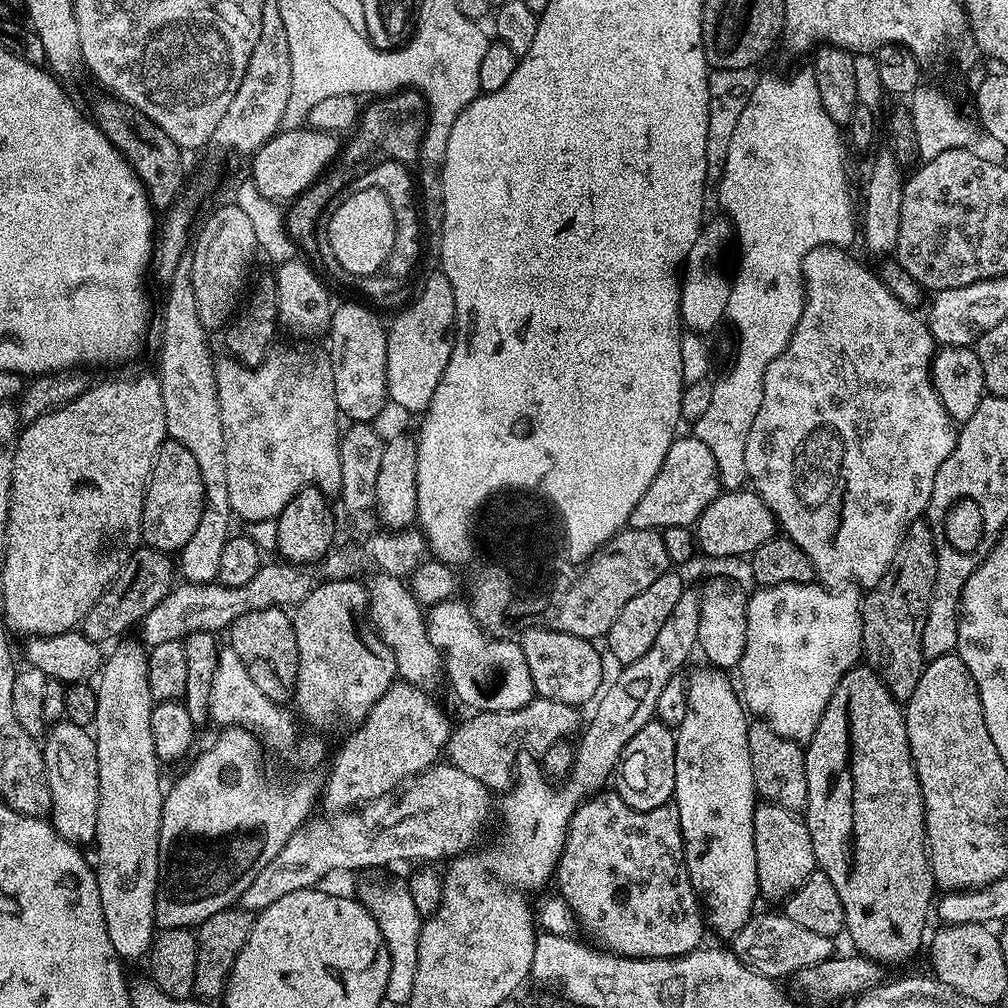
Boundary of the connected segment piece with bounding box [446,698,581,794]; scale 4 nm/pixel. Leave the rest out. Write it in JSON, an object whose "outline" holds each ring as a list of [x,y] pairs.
{"outline":[[[539,698],[518,710],[473,711],[469,720],[462,721],[457,728],[455,725],[451,731],[446,745],[447,763],[470,774],[470,778],[478,778],[478,782],[482,782],[493,793],[503,793],[513,787],[514,765],[521,754],[543,754],[553,744],[568,738],[564,736],[570,735],[576,727],[581,727],[580,716],[576,712],[579,711],[571,704]]]}

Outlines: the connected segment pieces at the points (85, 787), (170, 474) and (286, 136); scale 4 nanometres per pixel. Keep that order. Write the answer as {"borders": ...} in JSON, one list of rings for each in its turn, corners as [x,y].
{"borders":[[[[67,722],[54,724],[43,741],[42,751],[44,769],[48,775],[48,793],[52,799],[52,827],[71,844],[91,845],[98,826],[98,750],[95,735],[82,726]]],[[[171,438],[165,439],[156,455],[148,486],[144,489],[144,509],[140,523],[143,543],[167,554],[179,553],[186,542],[194,538],[198,518],[202,518],[203,505],[204,491],[198,462],[194,462],[194,457],[190,455],[190,450],[186,450],[186,446]]],[[[308,126],[280,130],[251,157],[250,179],[266,199],[291,202],[301,196],[337,159],[342,144],[333,133],[315,131]]]]}

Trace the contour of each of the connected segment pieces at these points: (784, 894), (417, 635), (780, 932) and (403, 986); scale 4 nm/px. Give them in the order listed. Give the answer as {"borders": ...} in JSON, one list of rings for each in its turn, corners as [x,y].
{"borders":[[[[767,802],[757,803],[754,810],[754,854],[756,855],[756,869],[758,870],[758,892],[761,897],[768,900],[783,902],[797,892],[810,878],[812,872],[817,871],[816,855],[814,854],[814,842],[812,832],[807,823],[797,813],[788,808]]],[[[376,574],[370,583],[370,596],[367,607],[370,623],[394,654],[399,679],[405,684],[417,686],[429,686],[436,679],[441,679],[441,652],[430,640],[425,613],[422,605],[412,597],[411,587],[406,586],[403,579]]],[[[768,912],[765,916],[753,915],[747,920],[730,940],[730,951],[737,956],[747,968],[769,978],[798,974],[803,968],[831,960],[834,955],[833,937],[814,934],[806,926],[798,926],[789,916]]],[[[376,884],[365,890],[362,902],[370,910],[374,922],[378,922],[378,930],[382,930],[382,938],[388,943],[390,978],[386,978],[385,1001],[389,1005],[407,1005],[414,990],[414,974],[418,972],[418,934],[422,923],[412,893],[404,886],[383,888],[382,885]]]]}

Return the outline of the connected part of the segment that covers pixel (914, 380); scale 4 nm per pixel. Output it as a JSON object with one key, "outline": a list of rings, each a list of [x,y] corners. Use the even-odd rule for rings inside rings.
{"outline":[[[827,244],[806,254],[800,264],[804,275],[802,318],[798,318],[798,326],[792,331],[788,348],[782,350],[782,354],[778,354],[778,358],[774,358],[774,362],[770,362],[766,368],[762,406],[758,406],[758,414],[754,414],[754,426],[750,426],[750,434],[746,434],[746,474],[751,491],[757,492],[764,505],[774,514],[779,531],[793,540],[804,551],[806,558],[810,558],[819,583],[833,590],[851,584],[871,590],[888,572],[888,563],[894,558],[904,531],[914,520],[921,519],[927,513],[934,490],[934,474],[938,474],[938,466],[950,458],[956,445],[958,428],[950,414],[946,414],[946,406],[942,406],[930,379],[932,358],[938,345],[927,323],[921,317],[919,320],[912,313],[915,311],[902,303],[875,271],[871,272],[866,265],[859,264],[848,254],[845,249]]]}

